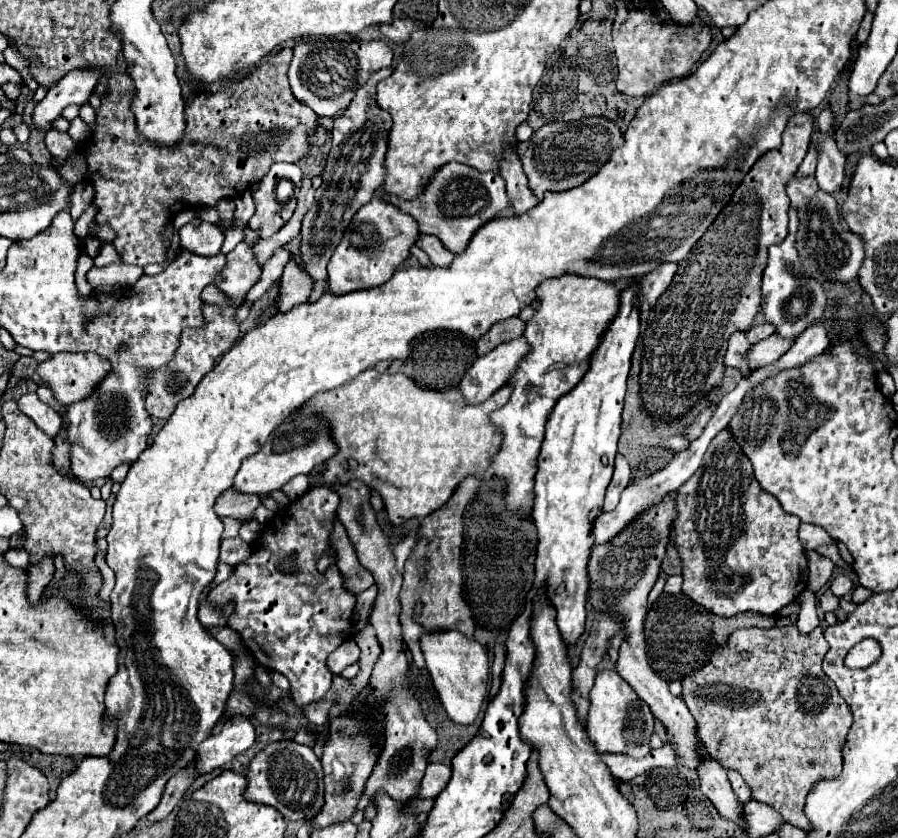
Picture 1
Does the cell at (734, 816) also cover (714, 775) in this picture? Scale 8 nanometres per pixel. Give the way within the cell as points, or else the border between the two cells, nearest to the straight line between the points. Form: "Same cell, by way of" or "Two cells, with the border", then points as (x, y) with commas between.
Same cell, by way of (721, 795)

